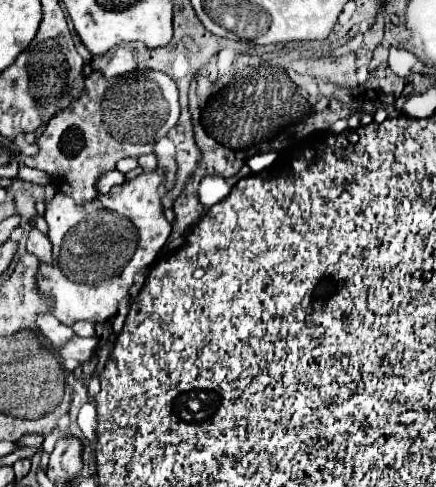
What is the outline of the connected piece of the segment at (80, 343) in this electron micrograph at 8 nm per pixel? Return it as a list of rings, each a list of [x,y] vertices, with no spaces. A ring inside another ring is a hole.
[[[75,336],[71,338],[63,348],[59,348],[59,354],[61,358],[75,358],[77,362],[89,362],[95,358],[95,352],[99,348],[99,338],[97,336],[91,336],[91,338],[81,338],[81,336]]]

